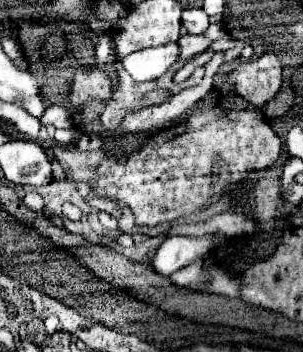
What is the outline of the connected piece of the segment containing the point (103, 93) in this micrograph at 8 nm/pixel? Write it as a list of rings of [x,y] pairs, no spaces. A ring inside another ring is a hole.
[[[79,69],[71,87],[69,101],[75,109],[81,109],[87,99],[109,99],[109,77],[97,69]]]

